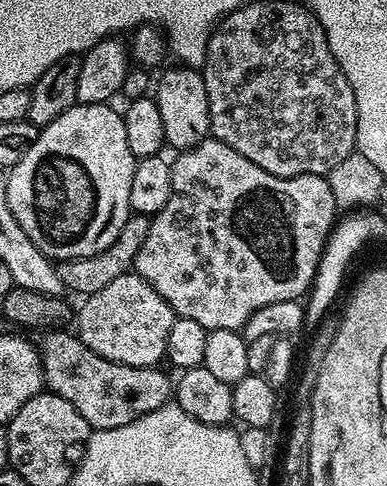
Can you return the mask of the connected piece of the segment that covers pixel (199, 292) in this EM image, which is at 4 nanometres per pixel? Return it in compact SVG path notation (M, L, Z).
M215 138L203 140L193 148L185 148L177 156L180 157L171 161L170 202L166 202L166 206L162 206L162 210L150 219L150 234L146 234L146 242L142 242L142 250L138 250L134 265L136 275L141 276L158 294L162 294L177 317L190 318L190 322L198 322L198 326L209 330L240 330L254 310L262 310L262 306L270 306L274 302L300 300L312 287L320 256L338 219L338 207L327 179L322 176L275 176L262 170L262 166L254 166L250 158L238 154L238 150Z

